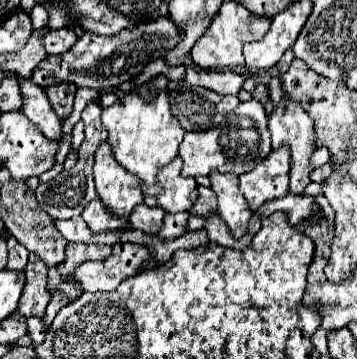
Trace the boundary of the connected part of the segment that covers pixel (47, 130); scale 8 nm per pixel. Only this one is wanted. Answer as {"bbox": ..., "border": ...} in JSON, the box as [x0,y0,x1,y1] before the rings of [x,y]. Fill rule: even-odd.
{"bbox":[19,78,63,140],"border":[[[19,78],[19,88],[21,88],[21,96],[23,96],[23,108],[21,112],[35,122],[35,126],[51,140],[59,140],[63,136],[61,126],[63,122],[55,116],[55,112],[51,110],[51,104],[45,96],[45,90],[39,88],[35,82]]]}

